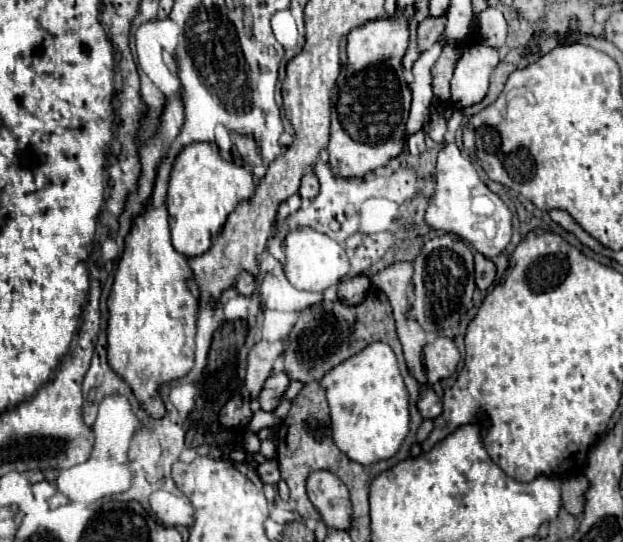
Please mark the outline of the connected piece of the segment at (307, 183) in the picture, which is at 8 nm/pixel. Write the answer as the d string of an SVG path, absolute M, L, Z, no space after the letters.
M307 170L307 174L303 176L303 182L301 182L301 188L299 188L299 196L311 200L317 194L319 194L319 180L313 170Z

